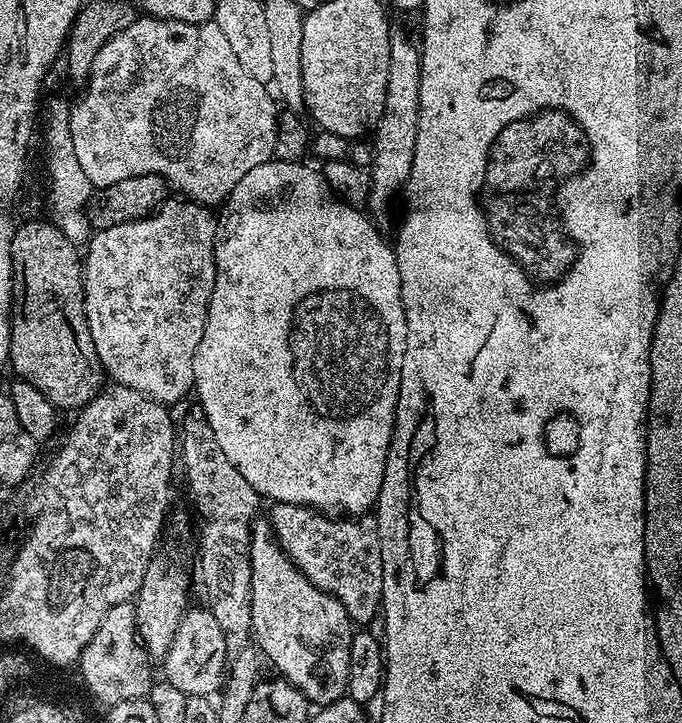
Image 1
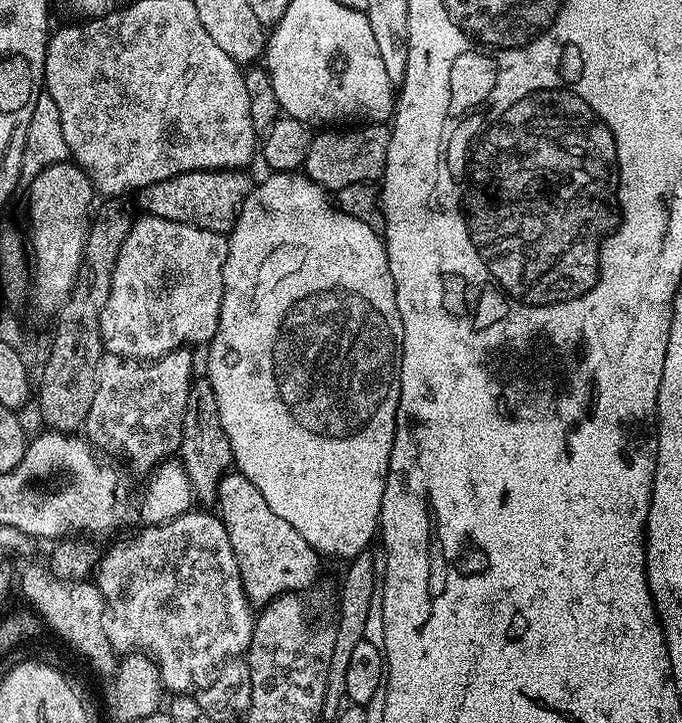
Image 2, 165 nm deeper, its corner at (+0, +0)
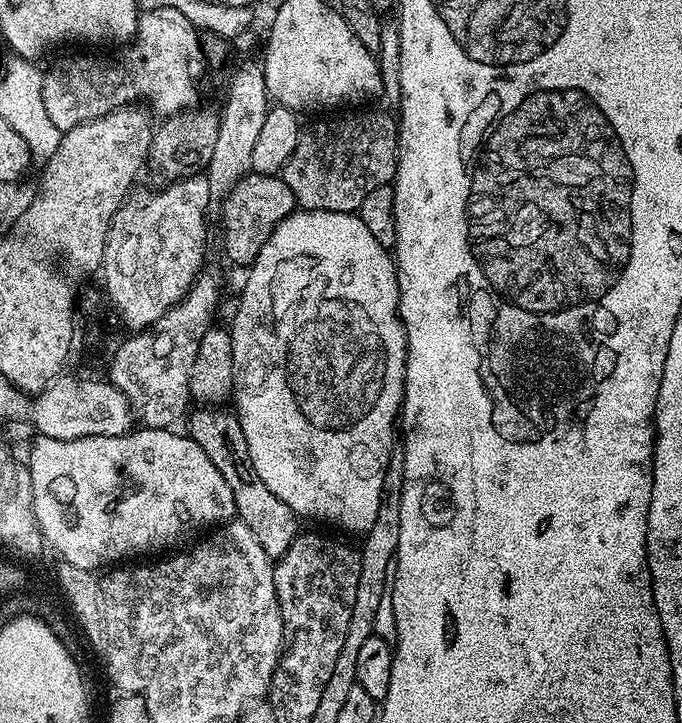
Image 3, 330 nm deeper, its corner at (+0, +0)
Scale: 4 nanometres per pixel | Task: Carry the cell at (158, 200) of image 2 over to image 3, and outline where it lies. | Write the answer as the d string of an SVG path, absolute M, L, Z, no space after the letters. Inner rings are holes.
M253 171L242 177L228 191L221 204L224 204L220 208L220 228L224 231L224 252L234 263L244 264L243 266L250 266L254 262L254 258L258 258L258 250L262 250L266 238L270 238L274 229L298 208L290 186L286 186L286 182L279 175L267 176Z

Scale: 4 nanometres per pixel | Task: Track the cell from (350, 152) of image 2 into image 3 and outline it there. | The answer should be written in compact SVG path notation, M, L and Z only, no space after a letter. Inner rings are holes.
M364 110L353 111L353 116L333 115L333 120L320 120L301 131L298 146L294 146L282 173L301 209L356 214L370 190L395 181L397 121L384 112L360 111Z

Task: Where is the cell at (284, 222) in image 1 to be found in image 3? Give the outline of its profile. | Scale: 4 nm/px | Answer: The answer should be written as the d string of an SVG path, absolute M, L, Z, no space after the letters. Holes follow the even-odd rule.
M297 210L291 212L282 223L266 238L258 258L247 269L244 293L240 305L232 316L232 395L236 400L234 411L246 436L245 448L252 469L262 478L262 483L277 498L282 498L286 506L297 517L309 516L348 532L366 534L378 518L378 502L382 498L384 475L388 469L388 459L394 450L392 428L397 427L400 406L404 402L404 367L408 357L408 340L404 336L404 325L400 323L400 291L396 281L396 262L393 253L383 248L374 239L374 234L366 230L359 215L351 212L327 212L326 210Z

